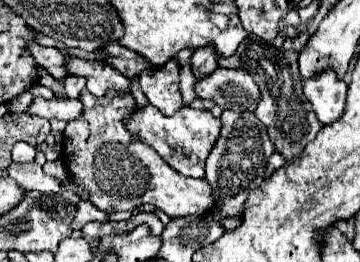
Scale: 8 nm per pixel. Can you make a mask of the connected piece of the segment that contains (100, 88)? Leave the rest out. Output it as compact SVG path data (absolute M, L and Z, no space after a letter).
M68 57L66 59L66 71L70 75L82 77L86 79L86 89L100 97L104 95L108 89L116 89L116 91L128 91L128 79L114 67L102 63L102 61L86 61L86 59L78 59L78 57Z

